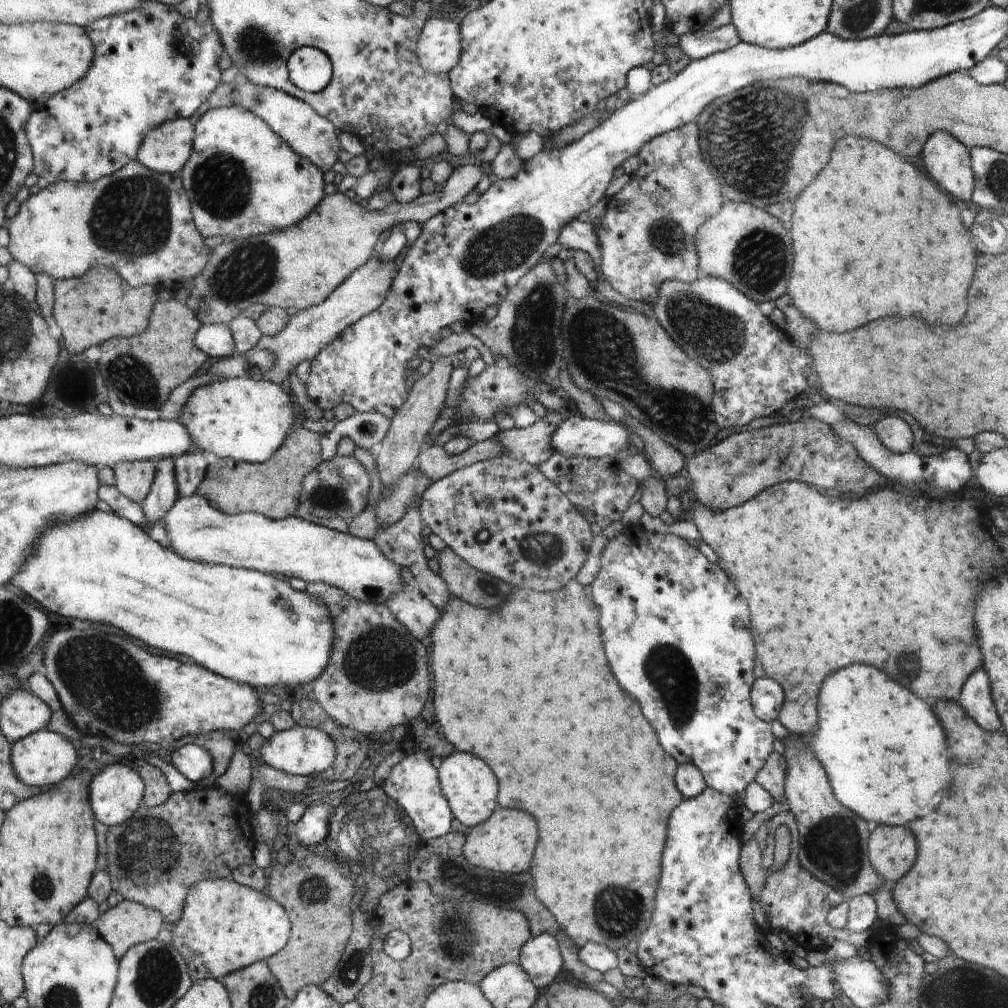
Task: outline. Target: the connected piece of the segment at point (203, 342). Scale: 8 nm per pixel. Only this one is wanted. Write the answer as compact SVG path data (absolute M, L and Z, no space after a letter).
M226 323L205 324L197 335L197 344L214 360L237 355L235 333Z

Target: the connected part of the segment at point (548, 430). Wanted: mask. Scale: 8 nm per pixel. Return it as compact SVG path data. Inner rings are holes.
M553 411L526 427L513 427L497 435L503 454L513 459L540 465L552 456L552 434L562 424L568 412Z

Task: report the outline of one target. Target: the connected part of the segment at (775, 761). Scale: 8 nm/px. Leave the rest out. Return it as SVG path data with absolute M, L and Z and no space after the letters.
M772 752L767 763L764 764L763 770L759 771L758 778L754 780L771 793L773 802L785 804L787 768L787 758L783 754Z

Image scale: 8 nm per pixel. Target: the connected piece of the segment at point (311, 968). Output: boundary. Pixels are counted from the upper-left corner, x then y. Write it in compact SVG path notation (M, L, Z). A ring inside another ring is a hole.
M304 848L300 852L294 852L292 861L285 865L278 863L271 869L266 889L268 889L269 896L287 910L287 914L291 918L291 936L287 946L267 959L267 964L275 974L276 980L279 981L287 998L293 1001L303 987L310 984L319 986L326 982L335 971L336 964L340 962L346 943L350 940L352 930L354 930L352 900L358 890L357 874L341 868L339 861L334 861L332 864L330 858L318 857Z

